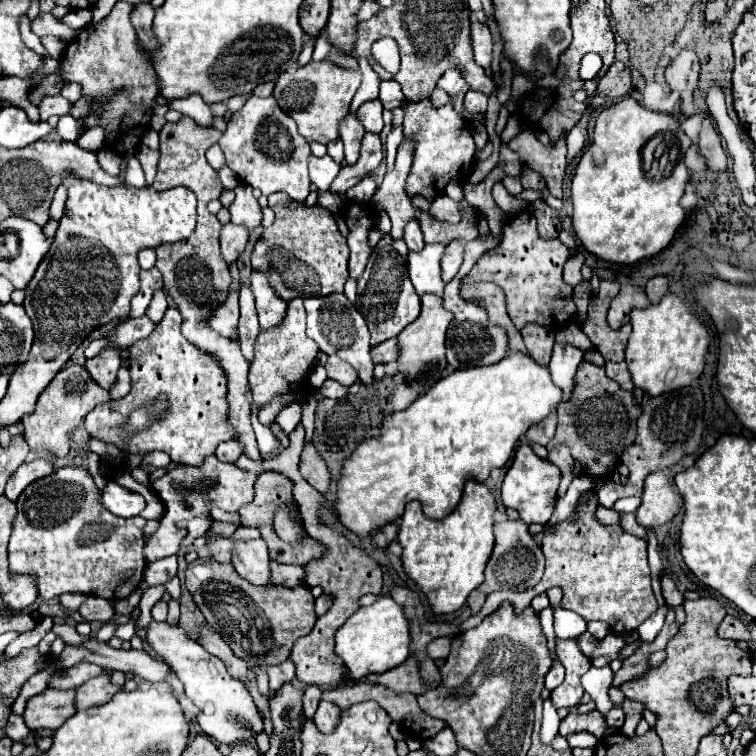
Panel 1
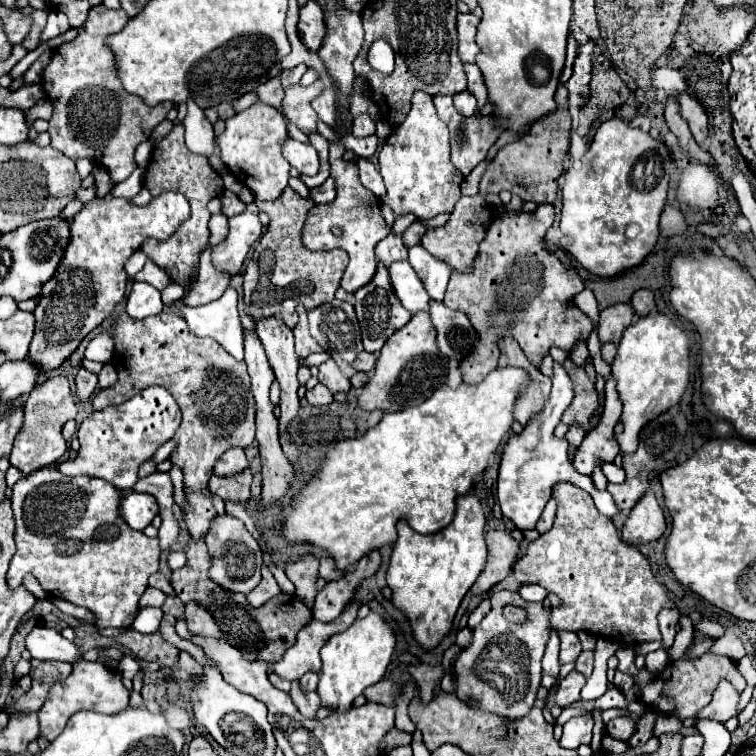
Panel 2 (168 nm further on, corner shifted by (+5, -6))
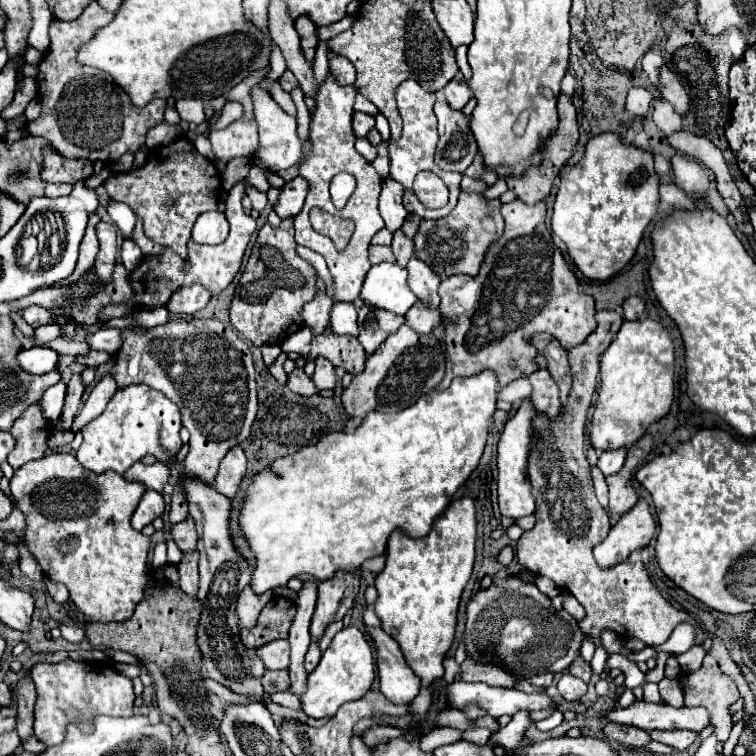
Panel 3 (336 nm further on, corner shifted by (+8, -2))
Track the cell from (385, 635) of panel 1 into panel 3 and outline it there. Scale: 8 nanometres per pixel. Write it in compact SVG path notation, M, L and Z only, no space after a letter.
M356 626L342 628L328 650L322 654L322 660L314 672L308 674L308 684L306 692L300 698L302 702L302 712L308 718L324 718L324 716L334 716L336 710L350 700L360 700L372 686L376 676L376 660L372 646L366 642L362 630Z

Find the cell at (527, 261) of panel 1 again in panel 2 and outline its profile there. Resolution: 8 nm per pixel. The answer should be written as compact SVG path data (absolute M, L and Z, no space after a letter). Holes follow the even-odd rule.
M547 204L547 208L537 208L535 212L497 218L479 246L479 256L475 258L471 272L451 272L443 304L451 310L465 312L481 338L475 352L459 364L467 384L481 382L497 368L499 356L485 356L487 332L493 338L503 334L513 336L535 366L539 366L551 346L561 346L569 352L579 338L589 338L593 330L591 320L579 308L567 308L573 296L585 288L581 278L543 248L545 232L551 228L553 220L555 210L551 204ZM535 266L539 266L539 270L535 270ZM515 302L519 304L517 308L513 306Z

